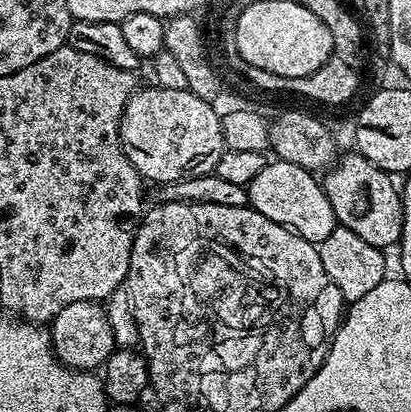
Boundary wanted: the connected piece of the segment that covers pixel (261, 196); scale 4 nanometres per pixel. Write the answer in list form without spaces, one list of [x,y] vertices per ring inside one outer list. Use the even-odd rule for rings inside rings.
[[[282,159],[266,162],[255,181],[249,183],[248,189],[249,206],[311,244],[321,243],[339,226],[335,209],[331,209],[331,201],[327,201],[322,180],[299,165]]]

